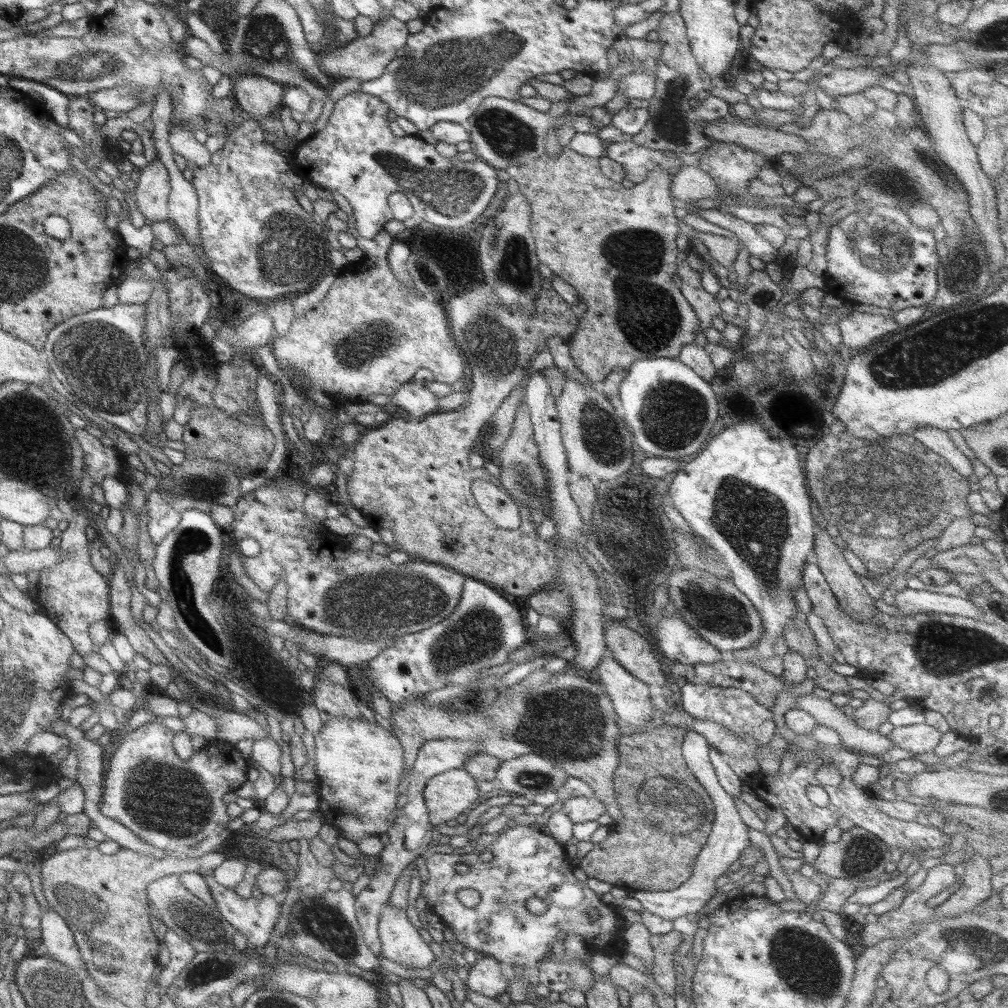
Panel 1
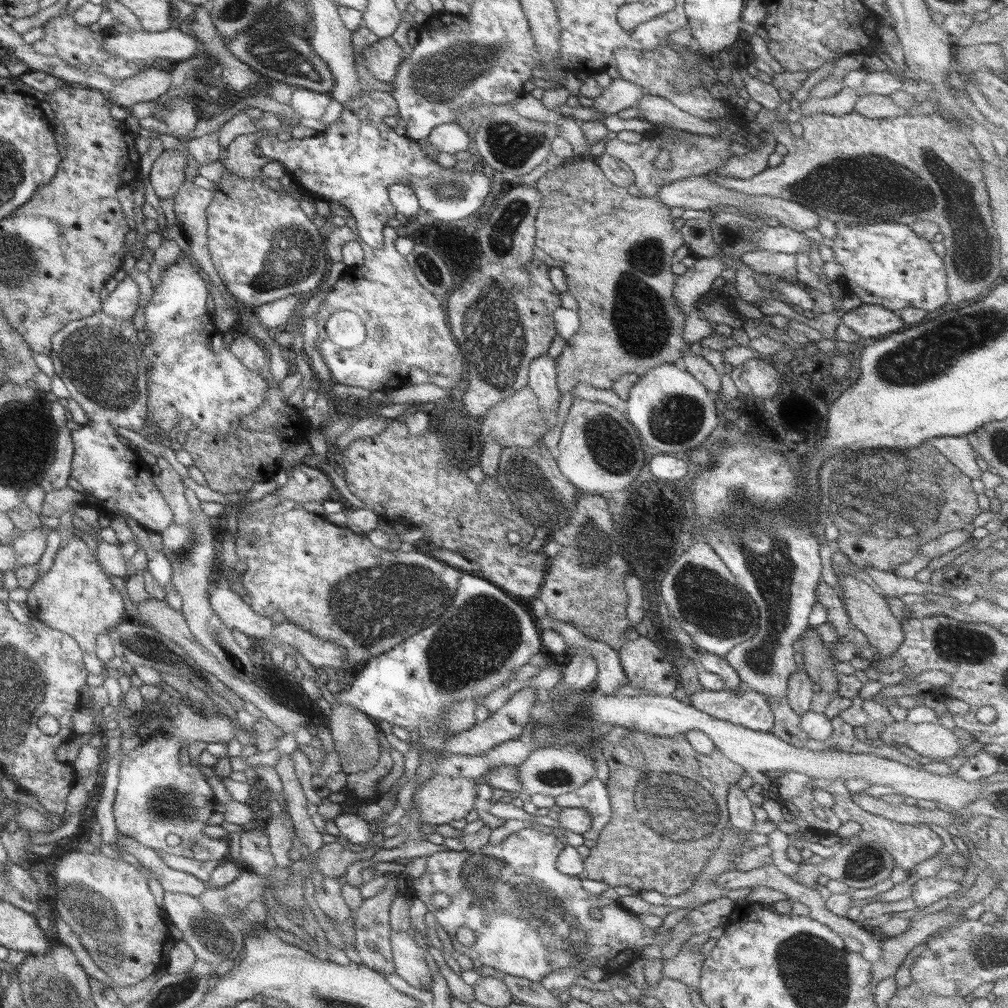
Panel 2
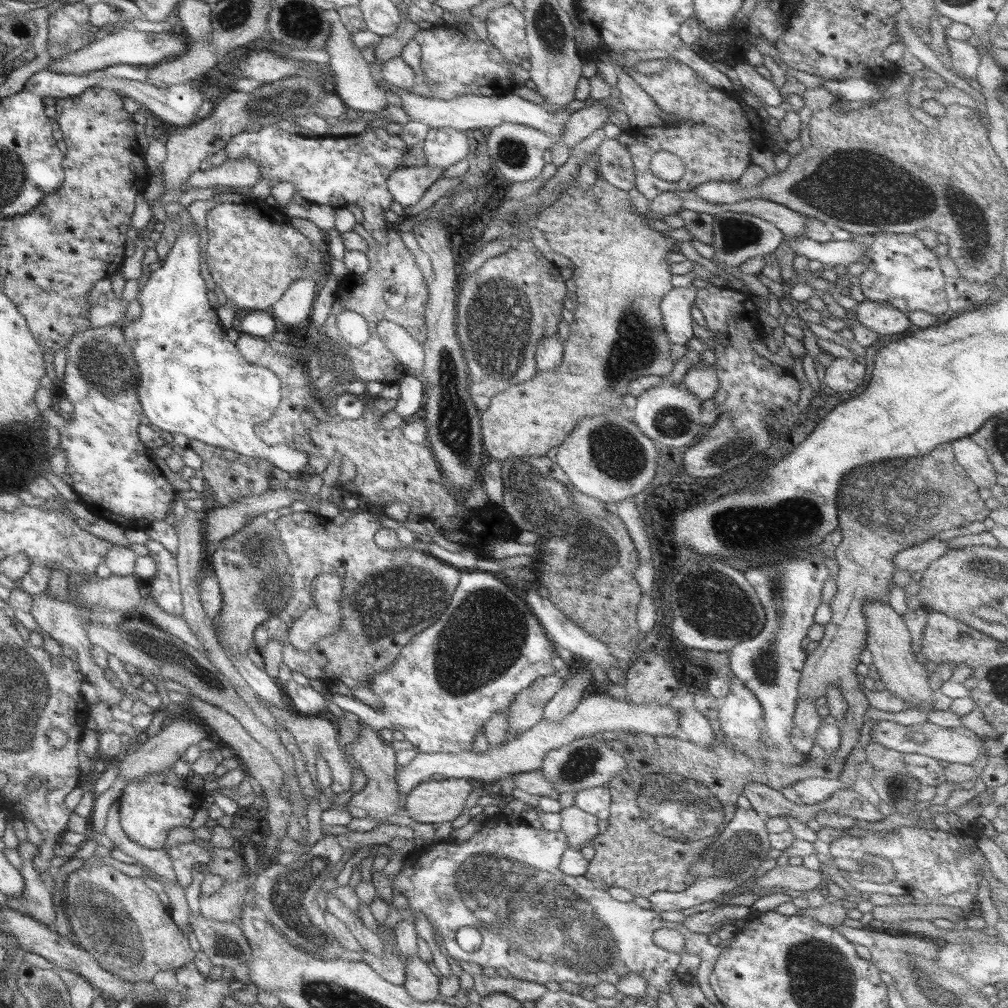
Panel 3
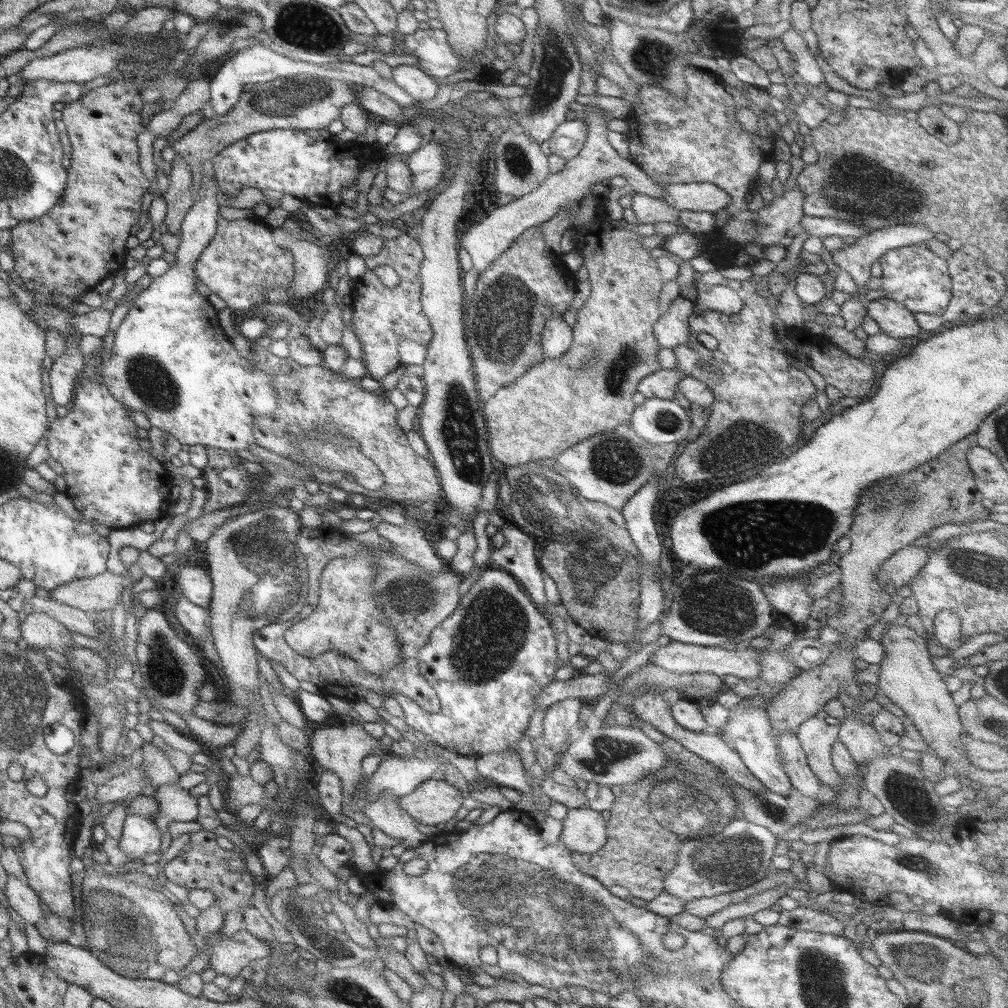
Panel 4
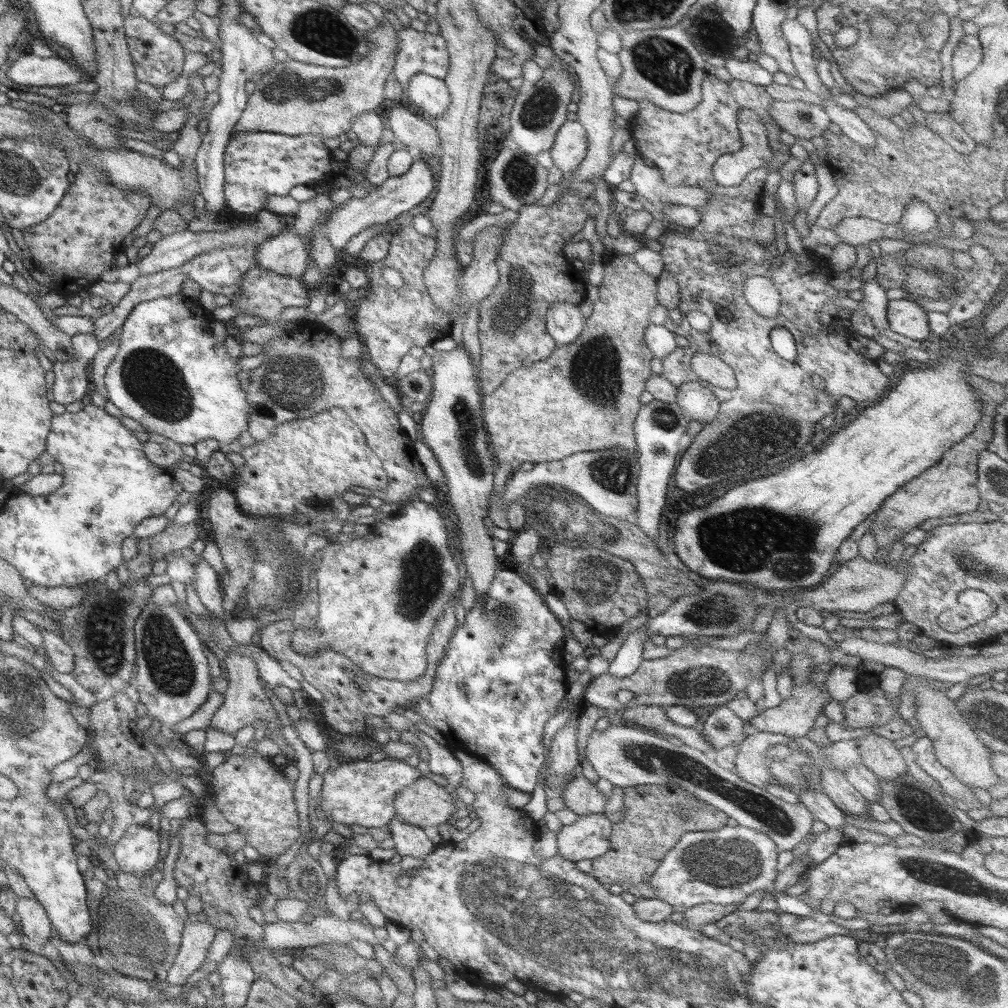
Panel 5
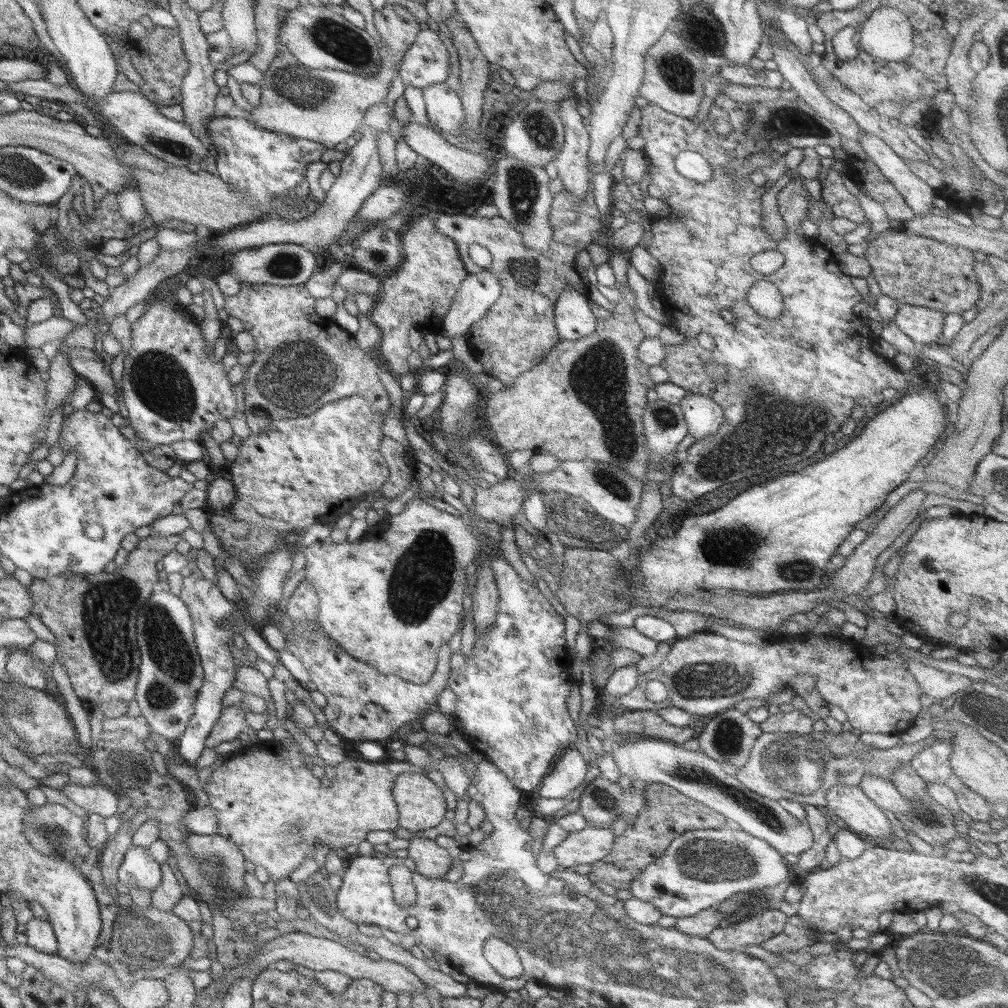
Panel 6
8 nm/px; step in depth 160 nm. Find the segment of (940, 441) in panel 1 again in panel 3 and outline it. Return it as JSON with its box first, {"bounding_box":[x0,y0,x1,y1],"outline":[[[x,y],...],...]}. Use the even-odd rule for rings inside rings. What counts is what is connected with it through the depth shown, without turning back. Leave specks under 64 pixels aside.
{"bounding_box":[949,437,995,488],"outline":[[[967,437],[949,442],[954,459],[966,472],[967,478],[979,488],[991,488],[995,484],[995,470],[987,458],[987,453]]]}

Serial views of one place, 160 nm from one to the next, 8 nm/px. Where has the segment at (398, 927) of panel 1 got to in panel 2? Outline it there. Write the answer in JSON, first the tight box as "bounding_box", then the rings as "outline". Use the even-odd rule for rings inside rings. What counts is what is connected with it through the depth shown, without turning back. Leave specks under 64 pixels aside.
{"bounding_box":[389,930,432,988],"outline":[[[400,930],[399,932],[390,931],[389,944],[391,947],[391,962],[394,965],[394,972],[409,984],[413,988],[430,988],[430,982],[432,981],[432,973],[427,969],[427,965],[424,962],[424,947],[419,947],[412,940],[413,933],[409,931]]]}

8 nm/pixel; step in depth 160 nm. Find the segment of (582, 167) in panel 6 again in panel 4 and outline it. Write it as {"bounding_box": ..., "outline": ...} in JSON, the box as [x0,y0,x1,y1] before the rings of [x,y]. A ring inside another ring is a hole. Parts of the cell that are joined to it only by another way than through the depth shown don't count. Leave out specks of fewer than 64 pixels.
{"bounding_box":[547,116,586,161],"outline":[[[579,116],[573,120],[564,120],[547,139],[550,152],[565,161],[573,158],[581,150],[586,132],[586,124]]]}

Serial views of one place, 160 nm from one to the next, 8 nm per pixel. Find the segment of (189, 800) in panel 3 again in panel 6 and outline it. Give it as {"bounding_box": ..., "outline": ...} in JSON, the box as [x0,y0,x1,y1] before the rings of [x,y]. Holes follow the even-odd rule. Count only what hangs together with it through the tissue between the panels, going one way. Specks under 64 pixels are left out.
{"bounding_box":[117,845,159,893],"outline":[[[130,845],[117,868],[118,880],[127,888],[139,888],[151,893],[159,886],[159,865],[151,858],[147,847]]]}

